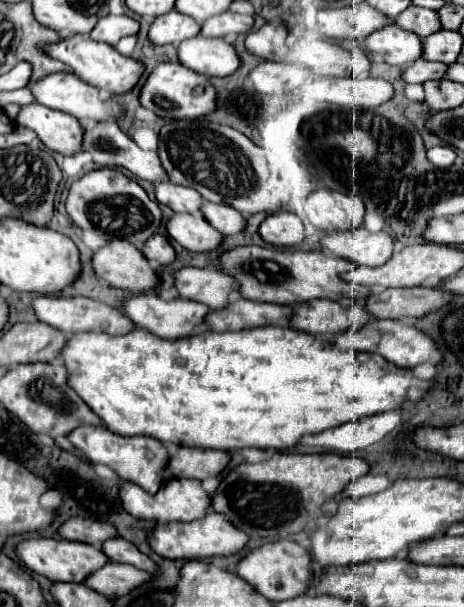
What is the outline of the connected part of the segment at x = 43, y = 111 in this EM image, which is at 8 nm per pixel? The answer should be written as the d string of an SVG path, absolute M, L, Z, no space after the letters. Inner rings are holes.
M39 103L21 107L17 123L33 129L43 145L65 157L77 155L83 145L83 127L69 113L43 107Z

